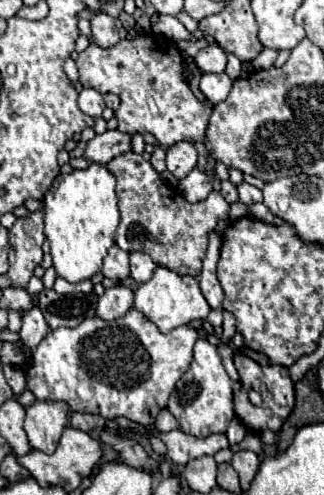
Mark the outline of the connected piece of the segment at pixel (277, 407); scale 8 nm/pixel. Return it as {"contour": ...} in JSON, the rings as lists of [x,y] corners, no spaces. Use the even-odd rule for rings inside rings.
{"contour":[[[235,355],[235,367],[239,371],[239,377],[241,377],[241,389],[235,393],[235,413],[237,417],[245,423],[245,427],[249,431],[265,431],[265,429],[271,429],[271,431],[279,431],[283,421],[289,417],[293,405],[295,405],[295,393],[293,393],[293,381],[289,379],[289,371],[285,367],[279,367],[279,365],[267,365],[267,367],[261,367],[257,365],[253,359],[249,357],[243,357],[243,355]],[[249,389],[255,389],[261,397],[263,397],[263,403],[261,407],[255,407],[251,405],[249,401]]]}

